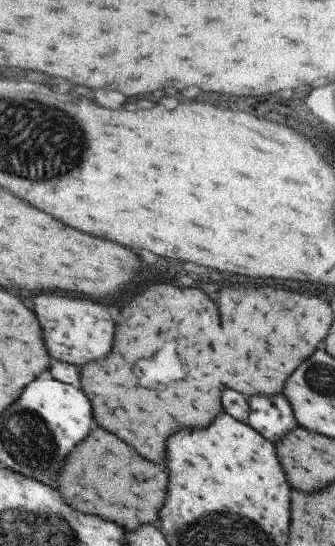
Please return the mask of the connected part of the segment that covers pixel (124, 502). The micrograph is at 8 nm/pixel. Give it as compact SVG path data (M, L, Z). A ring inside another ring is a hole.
M97 426L89 430L89 434L68 452L67 458L57 478L53 480L53 488L65 497L65 502L71 502L71 506L85 514L95 514L99 518L111 520L113 524L133 530L141 524L155 525L157 510L163 504L165 498L165 480L155 480L151 476L145 476L145 484L137 487L135 468L165 468L163 464L149 464L141 456L131 450L125 442L119 442L113 434L99 430Z

